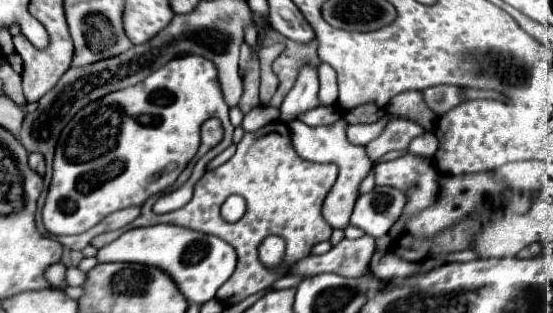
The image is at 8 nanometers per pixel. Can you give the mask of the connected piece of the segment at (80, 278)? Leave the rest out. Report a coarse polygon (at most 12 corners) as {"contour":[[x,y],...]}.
{"contour":[[67,267],[67,285],[81,287],[85,273],[77,267]]}

